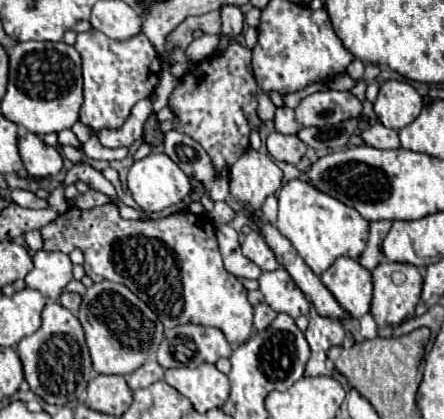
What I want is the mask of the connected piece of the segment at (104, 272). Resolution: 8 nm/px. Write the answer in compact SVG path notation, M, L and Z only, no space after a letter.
M104 204L92 210L70 208L56 220L42 228L44 250L60 250L70 254L72 248L82 250L84 270L94 282L112 280L128 286L142 302L152 308L152 312L162 320L166 328L182 324L200 324L222 330L230 346L244 344L254 334L252 306L246 300L246 288L236 276L226 272L222 256L218 250L214 226L206 216L196 216L192 212L176 212L162 220L122 220L114 204Z

